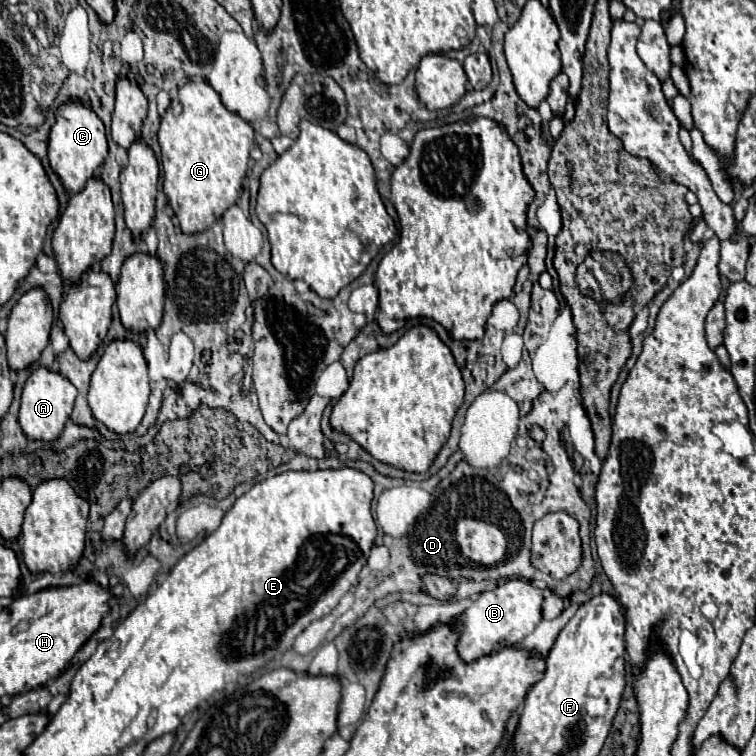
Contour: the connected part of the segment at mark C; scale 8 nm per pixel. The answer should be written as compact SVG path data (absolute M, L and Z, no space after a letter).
M71 99L63 103L57 109L55 125L51 127L51 135L49 135L49 161L51 161L51 167L59 173L63 187L69 193L81 191L87 179L95 175L105 155L107 155L105 125L99 119L99 115L93 111L93 107L79 99Z

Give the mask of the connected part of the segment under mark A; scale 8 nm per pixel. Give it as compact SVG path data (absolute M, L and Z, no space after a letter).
M39 365L35 371L31 371L31 375L27 377L25 387L23 387L21 413L19 413L19 423L21 423L21 429L25 431L25 435L29 435L33 439L43 439L43 441L57 439L59 433L63 431L65 421L71 415L75 397L77 397L77 389L63 373L43 367L43 365Z

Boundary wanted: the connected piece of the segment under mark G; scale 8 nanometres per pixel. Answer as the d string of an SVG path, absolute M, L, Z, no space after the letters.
M207 81L185 83L175 99L183 109L177 111L171 99L159 127L163 191L183 233L201 233L237 203L249 167L249 153L255 147L255 131L223 105L219 93Z

